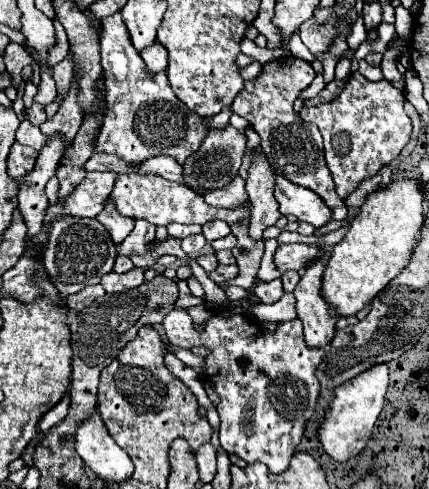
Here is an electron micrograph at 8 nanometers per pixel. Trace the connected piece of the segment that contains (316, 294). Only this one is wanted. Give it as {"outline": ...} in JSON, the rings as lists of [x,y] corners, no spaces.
{"outline":[[[327,258],[317,260],[315,264],[311,262],[293,292],[297,298],[297,318],[303,322],[305,342],[309,348],[325,348],[337,330],[337,320],[331,320],[331,308],[327,308],[327,302],[321,296],[325,264]]]}

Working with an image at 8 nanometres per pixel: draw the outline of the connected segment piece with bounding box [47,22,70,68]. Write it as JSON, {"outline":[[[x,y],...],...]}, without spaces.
{"outline":[[[53,22],[53,24],[55,24],[57,44],[55,44],[55,48],[51,48],[51,56],[47,56],[47,64],[51,64],[51,68],[55,64],[59,64],[61,60],[65,60],[70,48],[65,28],[59,22]]]}

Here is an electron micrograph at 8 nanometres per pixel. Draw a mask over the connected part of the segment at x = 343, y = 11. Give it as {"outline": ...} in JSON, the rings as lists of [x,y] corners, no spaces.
{"outline":[[[339,4],[317,8],[315,14],[299,26],[299,36],[313,54],[327,52],[327,44],[331,44],[331,36],[335,36],[335,16],[347,16],[347,8],[339,8]]]}

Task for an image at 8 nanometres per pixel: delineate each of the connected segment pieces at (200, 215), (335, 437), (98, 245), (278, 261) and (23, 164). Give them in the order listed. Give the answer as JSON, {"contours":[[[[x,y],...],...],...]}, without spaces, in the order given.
{"contours":[[[[117,176],[115,188],[111,192],[111,200],[115,202],[117,210],[129,218],[145,218],[155,226],[167,226],[171,222],[179,224],[207,224],[211,220],[223,220],[227,224],[235,224],[239,220],[249,220],[249,204],[239,206],[235,210],[213,208],[205,204],[203,196],[195,194],[191,188],[185,188],[177,182],[169,182],[161,176]]],[[[377,364],[365,372],[361,372],[359,376],[355,376],[353,380],[341,384],[335,388],[335,396],[325,412],[325,416],[319,422],[319,430],[317,430],[317,438],[323,446],[323,450],[337,462],[347,462],[355,456],[359,456],[365,446],[367,440],[371,438],[373,426],[383,410],[385,404],[385,392],[389,386],[389,378],[387,378],[387,366],[385,364]]],[[[65,216],[53,222],[49,234],[49,246],[43,254],[49,280],[61,294],[75,294],[85,286],[99,284],[101,276],[113,270],[115,258],[117,258],[117,246],[113,244],[105,226],[97,220],[73,218],[73,216]]],[[[283,244],[277,248],[273,262],[279,272],[287,270],[301,270],[311,260],[319,256],[319,246],[307,246],[307,244]]],[[[15,142],[7,156],[9,176],[13,176],[15,180],[27,176],[27,172],[31,172],[31,168],[35,166],[35,160],[37,160],[37,152],[33,148],[27,148],[27,146],[21,146]]]]}

